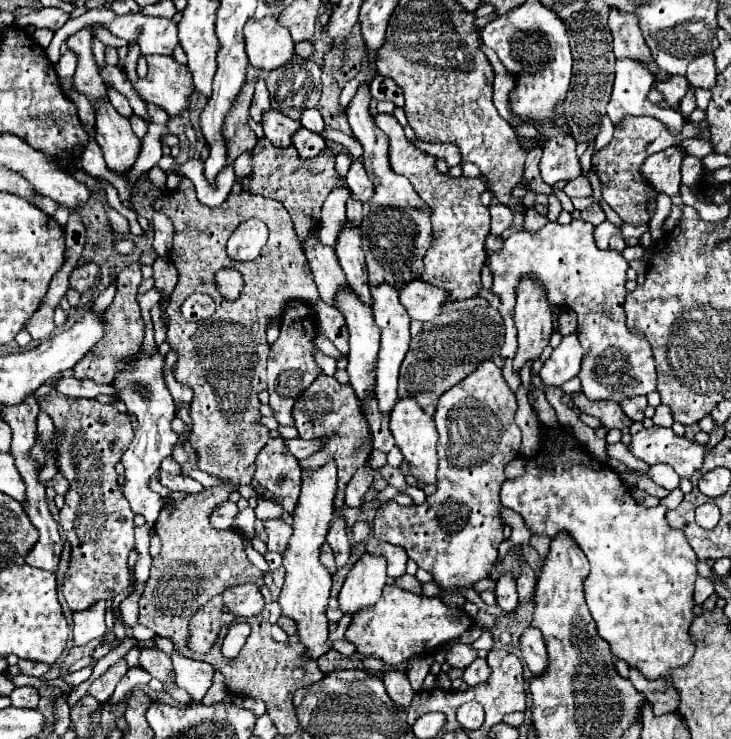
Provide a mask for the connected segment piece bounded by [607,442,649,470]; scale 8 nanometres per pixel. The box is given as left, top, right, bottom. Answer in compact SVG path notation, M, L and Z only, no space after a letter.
M622 442L610 445L607 452L611 458L623 462L630 469L647 470L649 468L647 463L633 456Z

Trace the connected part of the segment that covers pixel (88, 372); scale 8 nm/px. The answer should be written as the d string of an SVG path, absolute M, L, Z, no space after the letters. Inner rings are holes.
M131 264L121 270L117 276L117 292L113 302L107 306L103 312L103 324L105 324L105 336L91 348L91 352L81 358L73 366L73 376L75 378L91 378L99 384L111 384L115 380L115 374L121 370L131 368L135 362L135 354L139 352L139 346L143 342L143 320L139 312L139 304L135 300L137 288L141 284L141 264Z

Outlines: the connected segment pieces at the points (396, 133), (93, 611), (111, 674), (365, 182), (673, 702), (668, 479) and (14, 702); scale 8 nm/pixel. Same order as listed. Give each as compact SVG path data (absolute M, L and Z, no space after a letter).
M377 114L375 124L389 136L389 162L395 174L409 178L419 198L431 210L433 244L425 252L423 272L419 280L443 288L449 296L447 302L475 298L481 290L481 268L487 262L485 236L489 234L489 210L481 204L481 194L487 190L481 178L451 178L439 174L435 168L437 158L419 152L403 134L401 124L391 114Z
M97 602L85 612L73 612L73 644L83 646L95 638L103 638L105 626L105 602Z
M121 658L121 660L119 660L117 664L113 664L113 666L103 674L103 676L99 676L97 680L93 680L93 684L89 686L87 694L93 696L93 698L99 700L99 702L107 702L109 696L113 694L113 688L115 688L117 682L125 676L127 670L129 670L127 660Z
M353 160L345 182L347 182L347 188L351 190L351 196L357 198L359 202L367 202L373 196L373 182L365 174L361 160Z
M629 668L629 680L635 686L635 690L639 690L647 702L653 706L655 714L665 714L665 712L675 712L677 704L679 704L679 694L673 688L671 680L661 678L661 680L647 680L645 676L641 676L641 672L637 672L635 668Z
M656 464L651 466L647 472L644 472L655 484L667 490L675 490L679 486L679 476L675 474L675 470L667 464Z
M17 686L9 698L11 698L11 706L37 708L39 692L37 692L37 688L31 688L31 686Z

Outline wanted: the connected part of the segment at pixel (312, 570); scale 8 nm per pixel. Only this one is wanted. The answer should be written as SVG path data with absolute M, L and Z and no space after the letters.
M327 462L323 468L315 472L303 474L299 504L291 518L293 536L283 556L283 566L287 574L285 574L285 584L277 602L281 606L281 614L291 618L297 624L297 636L299 636L299 642L305 646L305 658L309 660L319 660L331 648L331 644L327 644L329 620L325 616L329 590L331 590L331 574L319 562L319 548L325 542L329 524L335 516L335 508L333 508L335 490L337 490L337 466L333 462Z

